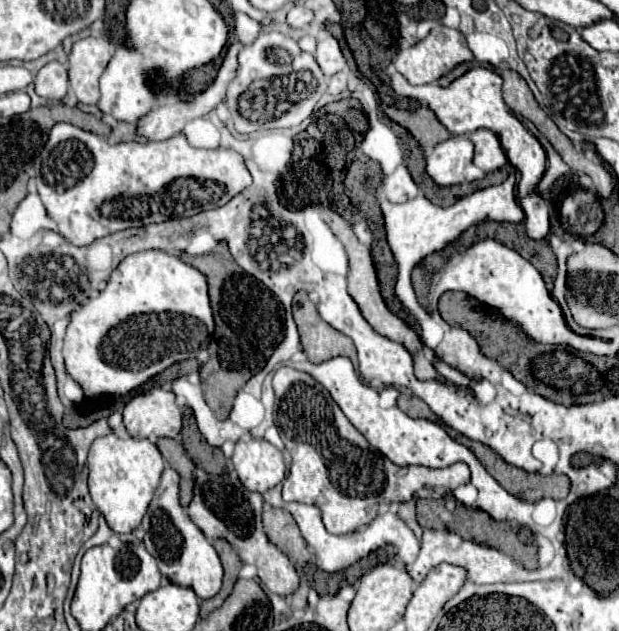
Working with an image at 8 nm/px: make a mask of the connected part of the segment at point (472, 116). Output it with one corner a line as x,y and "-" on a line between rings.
473,67
465,75
457,77
453,83
449,83
447,87
441,87
437,81
415,87
415,85
409,85
407,79
401,73
395,71
395,73
391,73
391,85
393,85
393,91
397,95
401,95
401,97
411,97
411,99
417,99
417,101
425,101
435,111
437,119
453,135
465,135
465,133
477,131
481,127
495,131
499,135
499,141
501,141
501,147
503,147
507,159
521,173
521,181
517,183
517,195
519,195
521,207
525,211
527,235
531,239
537,239
537,241
541,241
541,239
548,236
550,232
551,204
537,193
537,183
543,177
547,155
545,155
545,149
541,147
541,143
537,141
537,137
531,135
515,115
511,115
509,107
505,105
505,101
501,97
503,79
493,69

